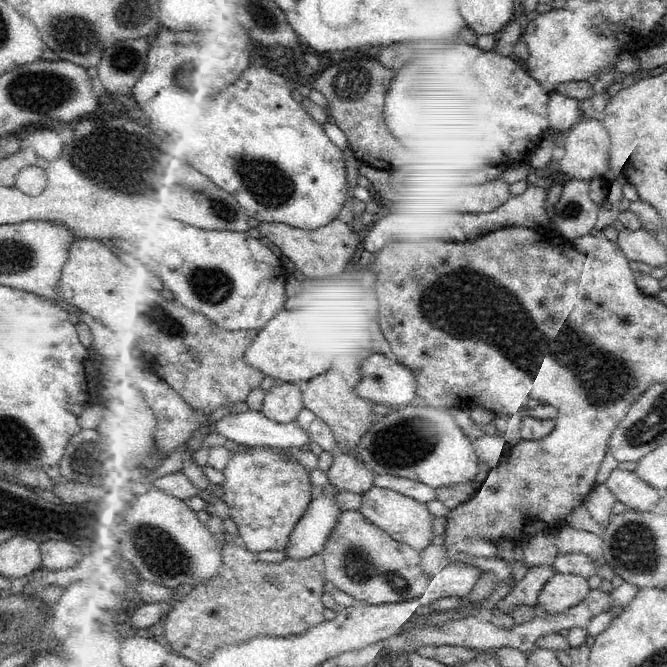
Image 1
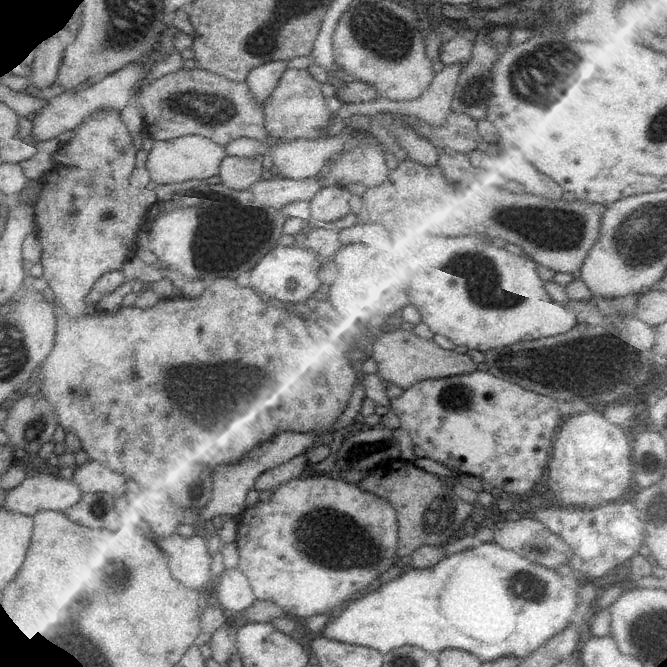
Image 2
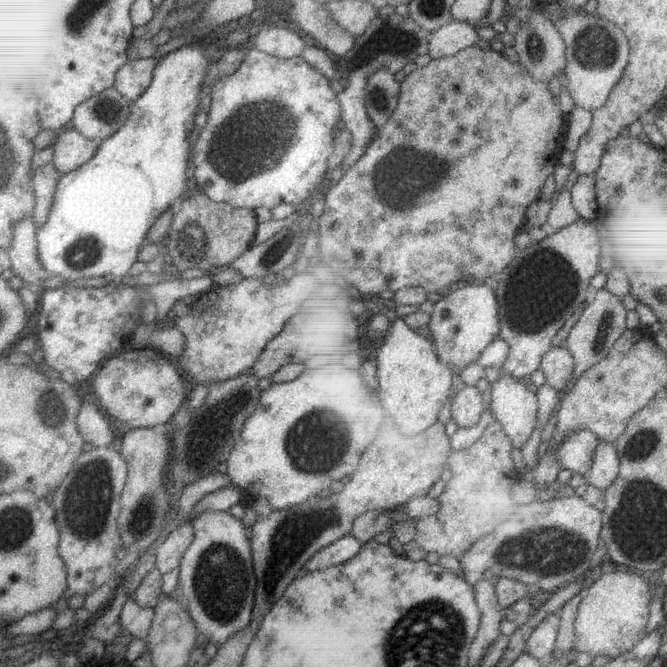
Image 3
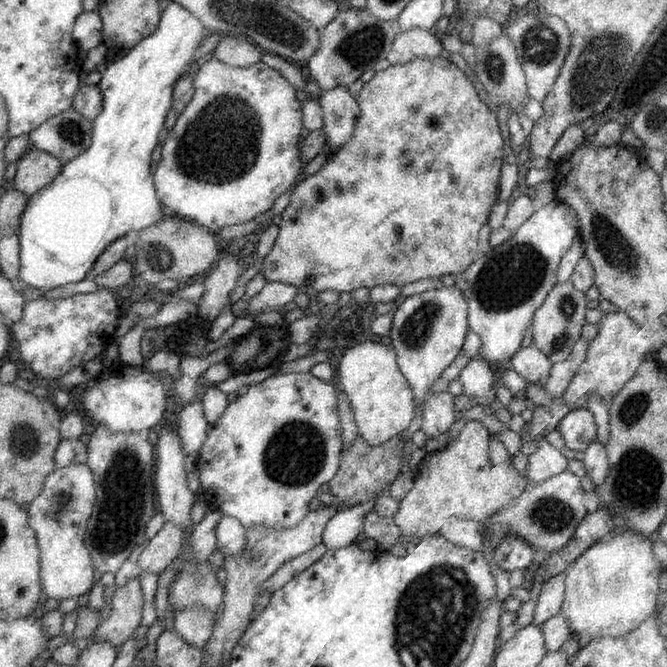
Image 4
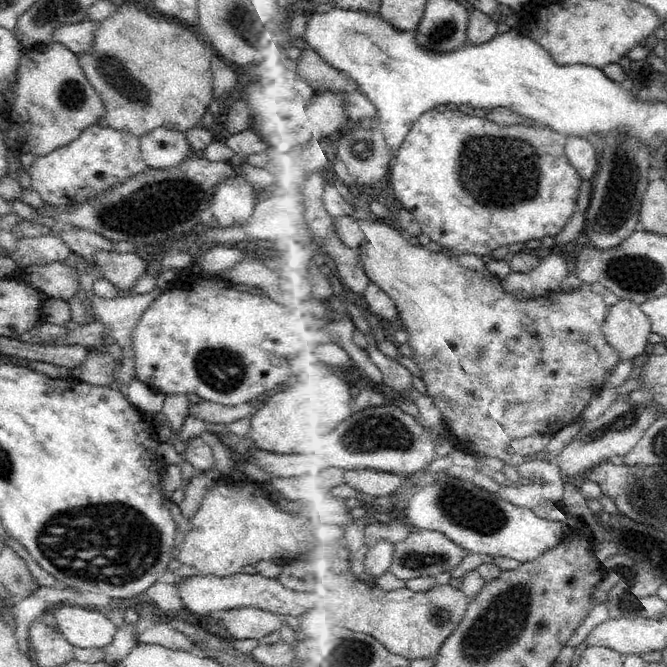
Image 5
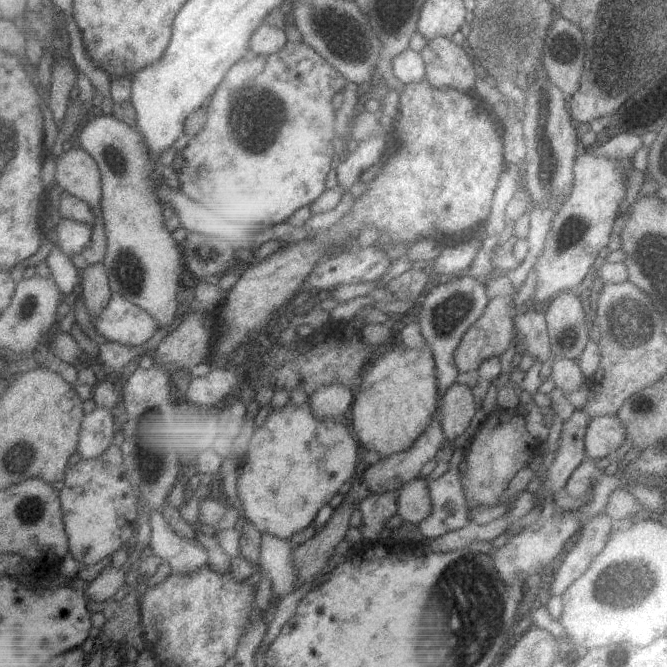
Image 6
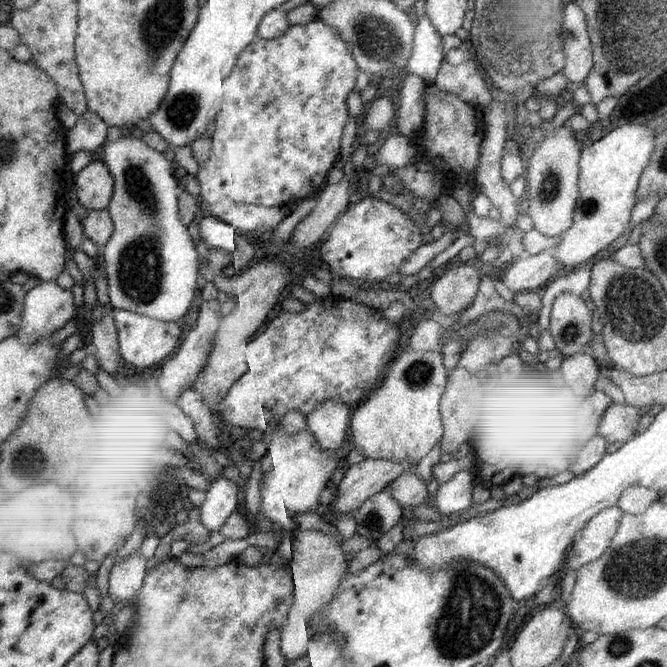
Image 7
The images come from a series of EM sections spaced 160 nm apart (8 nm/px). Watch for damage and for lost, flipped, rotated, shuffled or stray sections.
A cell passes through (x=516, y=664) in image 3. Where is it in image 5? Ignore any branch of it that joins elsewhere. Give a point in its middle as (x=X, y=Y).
(x=85, y=628)

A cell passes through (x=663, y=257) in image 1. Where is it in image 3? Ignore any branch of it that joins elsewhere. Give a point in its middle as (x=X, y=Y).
(x=444, y=41)

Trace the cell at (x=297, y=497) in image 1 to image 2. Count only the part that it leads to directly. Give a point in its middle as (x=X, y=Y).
(x=295, y=107)

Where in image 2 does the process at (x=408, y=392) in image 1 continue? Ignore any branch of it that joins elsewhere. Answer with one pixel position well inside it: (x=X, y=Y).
(x=289, y=275)

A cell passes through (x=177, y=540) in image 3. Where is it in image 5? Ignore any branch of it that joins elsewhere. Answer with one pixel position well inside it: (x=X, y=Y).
(x=122, y=271)

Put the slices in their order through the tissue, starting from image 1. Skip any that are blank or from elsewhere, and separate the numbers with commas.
1, 2, 3, 4, 5, 6, 7

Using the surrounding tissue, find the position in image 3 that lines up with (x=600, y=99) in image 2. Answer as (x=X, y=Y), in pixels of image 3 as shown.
(x=351, y=653)

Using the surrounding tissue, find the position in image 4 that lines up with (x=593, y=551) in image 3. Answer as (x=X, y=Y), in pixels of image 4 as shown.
(x=576, y=525)

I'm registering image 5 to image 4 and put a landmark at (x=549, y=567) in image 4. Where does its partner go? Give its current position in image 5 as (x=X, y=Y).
(x=172, y=622)

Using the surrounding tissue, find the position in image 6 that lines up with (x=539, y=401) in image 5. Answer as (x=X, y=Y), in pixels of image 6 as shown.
(x=478, y=156)

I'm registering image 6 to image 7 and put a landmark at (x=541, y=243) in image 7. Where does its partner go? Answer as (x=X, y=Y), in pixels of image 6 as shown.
(x=543, y=255)

